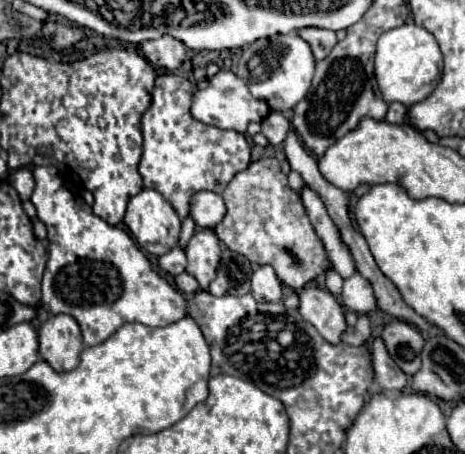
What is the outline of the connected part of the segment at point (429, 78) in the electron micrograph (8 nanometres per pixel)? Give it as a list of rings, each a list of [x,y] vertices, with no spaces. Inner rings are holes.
[[[403,24],[393,28],[377,40],[375,52],[375,78],[381,90],[381,96],[387,104],[401,102],[405,106],[413,106],[425,100],[435,86],[441,82],[443,74],[443,56],[435,42],[435,38],[421,26]]]

